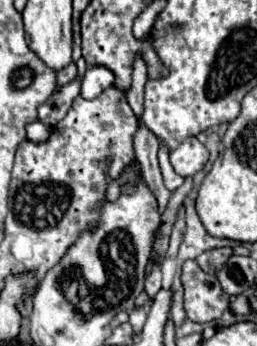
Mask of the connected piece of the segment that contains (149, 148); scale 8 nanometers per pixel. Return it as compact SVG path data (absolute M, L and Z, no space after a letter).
M140 127L134 135L134 151L136 151L136 161L142 167L144 183L156 197L158 211L164 213L172 193L162 183L162 175L160 175L160 167L158 167L158 139L152 133L148 133L148 129Z

